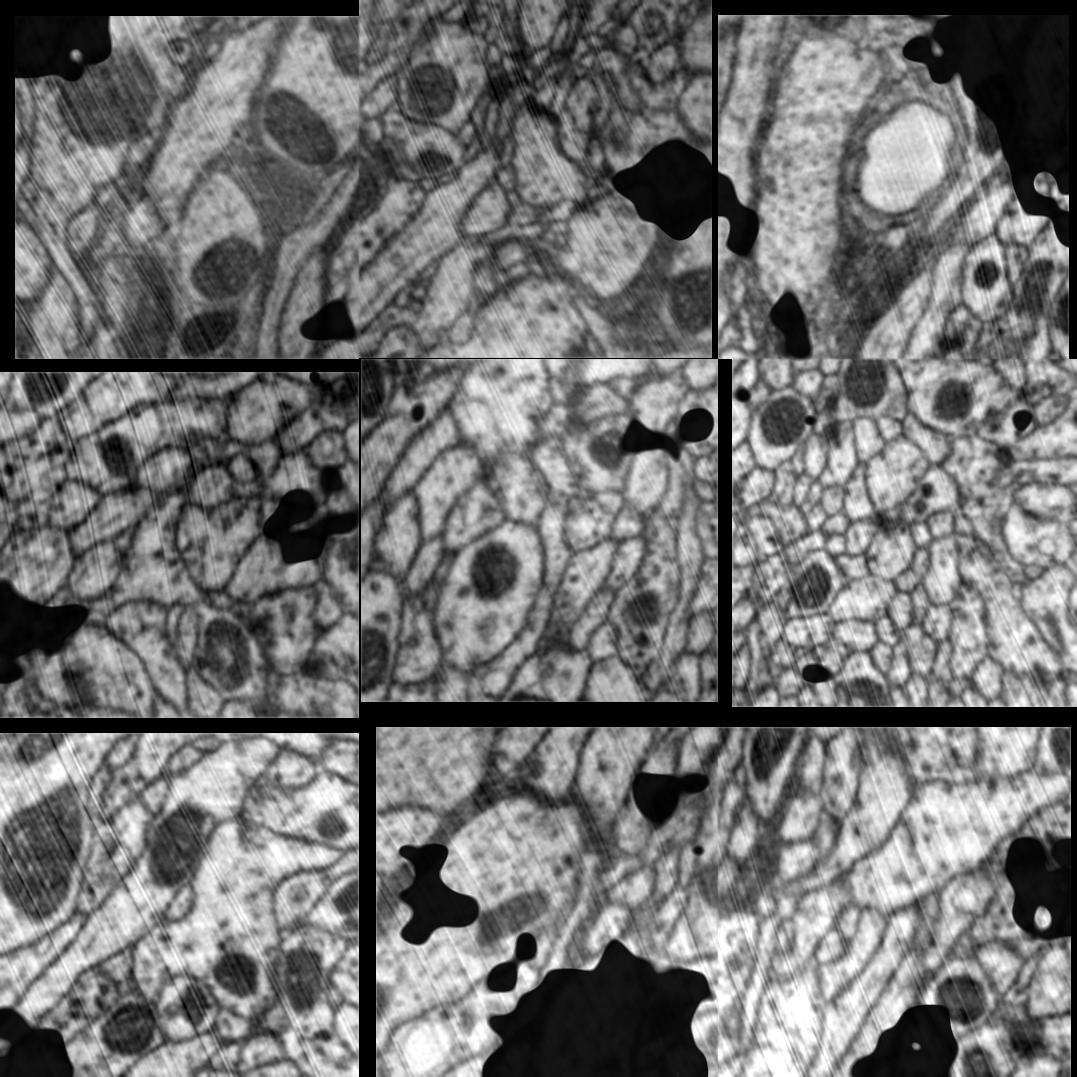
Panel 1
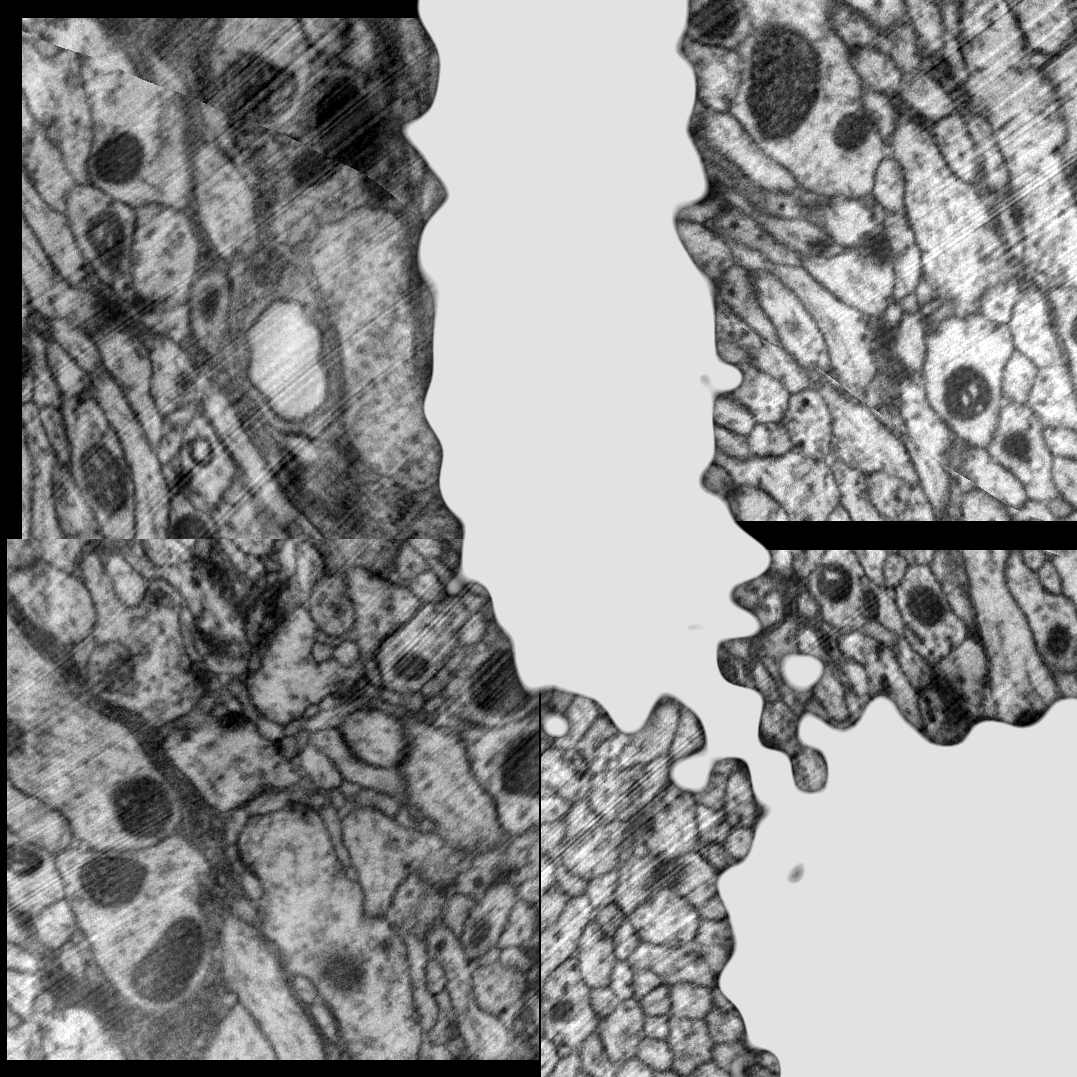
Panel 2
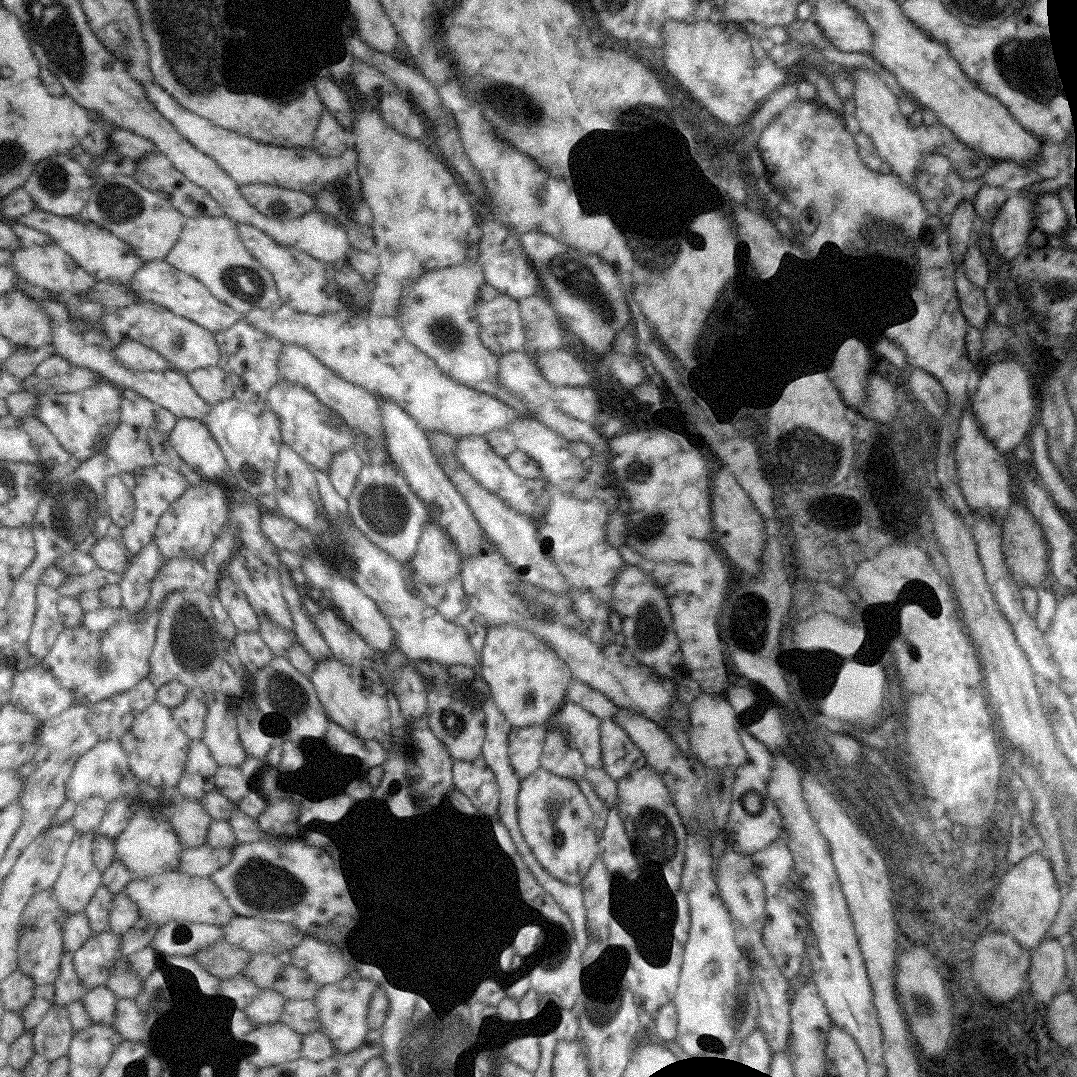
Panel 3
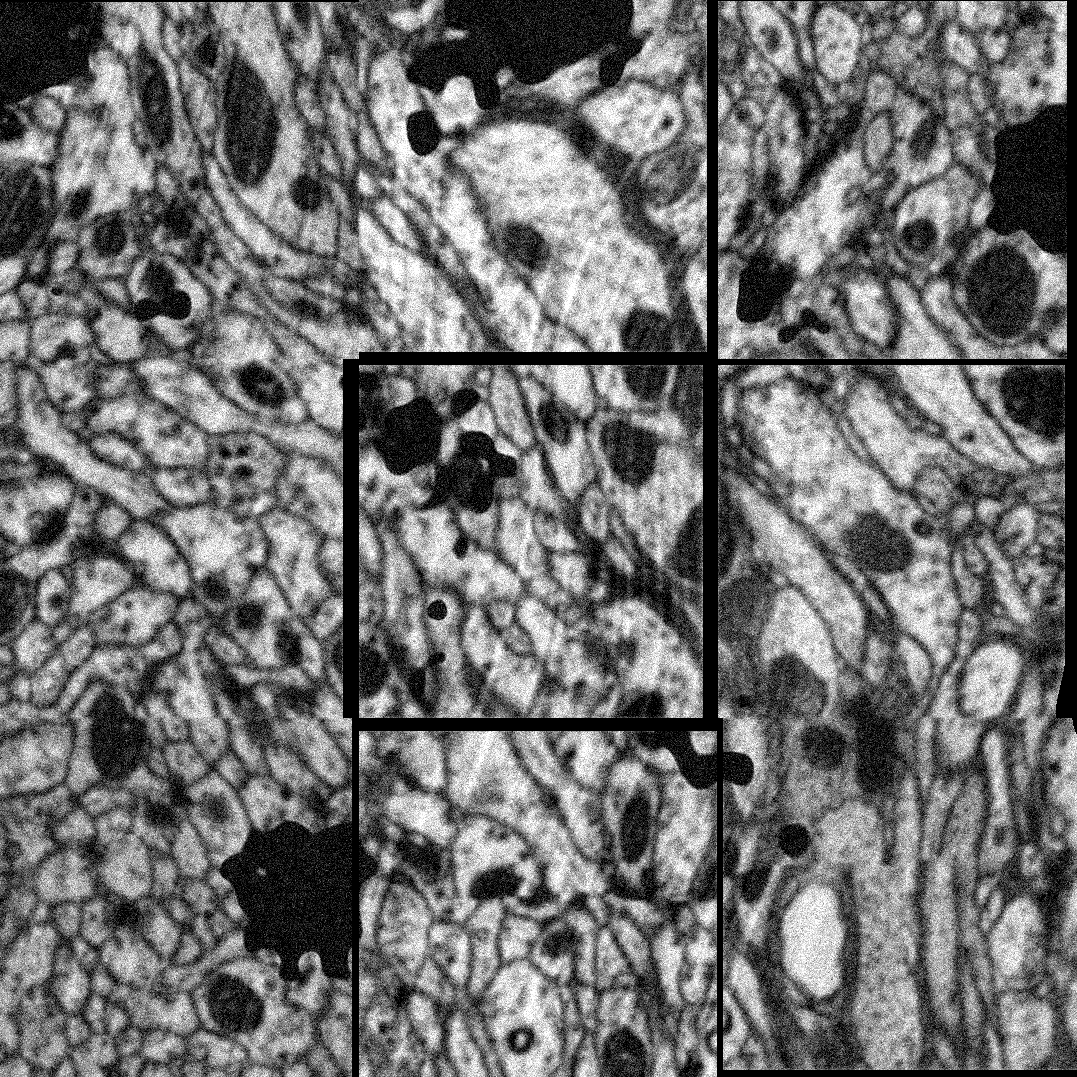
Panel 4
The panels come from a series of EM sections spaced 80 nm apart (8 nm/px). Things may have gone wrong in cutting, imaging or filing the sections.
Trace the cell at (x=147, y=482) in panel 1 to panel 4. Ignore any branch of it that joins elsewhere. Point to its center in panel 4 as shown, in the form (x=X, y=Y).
(x=112, y=449)

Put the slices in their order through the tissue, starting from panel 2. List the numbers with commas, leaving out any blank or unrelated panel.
2, 4, 3, 1

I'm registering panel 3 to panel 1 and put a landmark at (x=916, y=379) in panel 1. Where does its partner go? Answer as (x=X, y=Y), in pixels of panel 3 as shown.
(x=138, y=641)

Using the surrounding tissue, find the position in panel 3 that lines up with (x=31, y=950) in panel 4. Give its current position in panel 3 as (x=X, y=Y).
(x=46, y=851)

